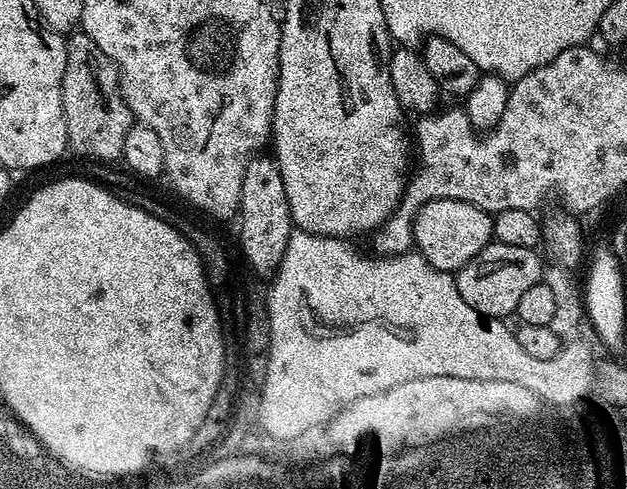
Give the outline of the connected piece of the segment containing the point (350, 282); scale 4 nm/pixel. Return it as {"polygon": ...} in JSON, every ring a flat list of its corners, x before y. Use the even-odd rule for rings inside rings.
{"polygon":[[295,230,288,241,288,249,278,266,281,279,277,287,272,288,270,309,270,347,267,357,267,371,269,382,266,384,266,394,262,401,262,419,266,427,277,435,291,436,293,439,298,434,304,433,318,423,329,424,326,415,331,413,338,404,355,395,366,395,367,392,378,391,378,388,388,387,390,383,398,380,410,379,411,376,425,375,425,377,468,377,469,379,487,379,488,381,515,381,526,379,526,358,528,353,520,347,515,332,506,328,507,325,500,319,483,318,460,297,455,276,449,271,434,268,419,253,403,253,400,255,383,254,382,259,373,259,370,255,361,255,350,248,349,242,341,239,329,239,323,235,313,235,307,231]]}

